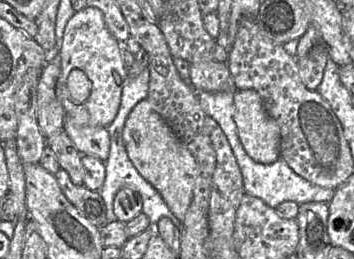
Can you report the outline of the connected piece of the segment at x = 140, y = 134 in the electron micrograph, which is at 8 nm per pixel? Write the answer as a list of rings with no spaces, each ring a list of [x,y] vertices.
[[[147,99],[138,102],[131,110],[122,136],[128,157],[139,174],[161,194],[170,211],[182,223],[200,173],[194,156]]]

